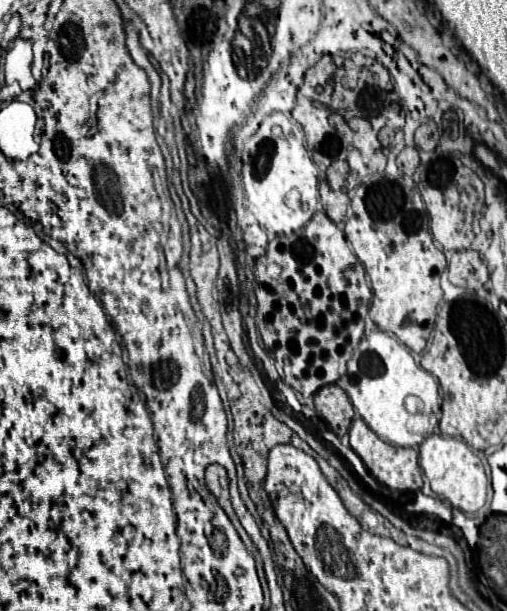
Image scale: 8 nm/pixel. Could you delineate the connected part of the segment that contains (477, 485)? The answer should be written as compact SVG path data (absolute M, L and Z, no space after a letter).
M445 435L427 437L419 447L419 467L429 479L433 493L441 501L451 503L455 509L463 513L477 513L485 505L485 497L487 497L485 469L465 441Z

